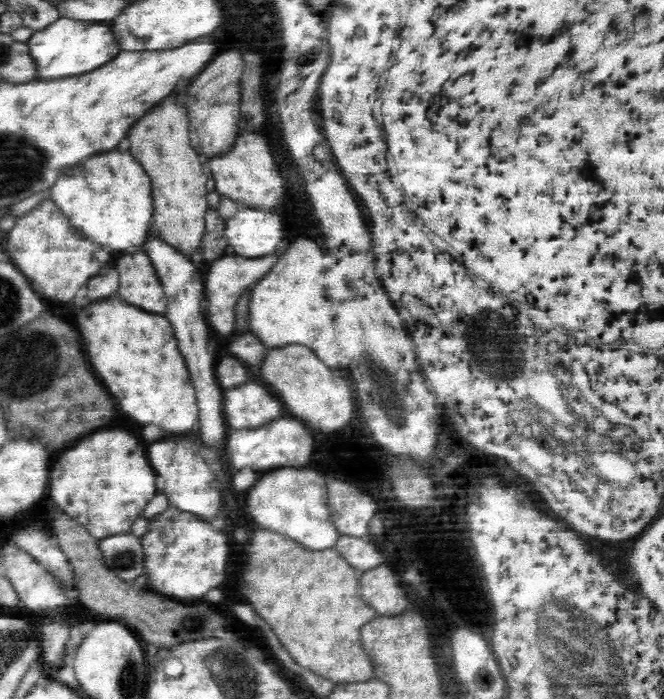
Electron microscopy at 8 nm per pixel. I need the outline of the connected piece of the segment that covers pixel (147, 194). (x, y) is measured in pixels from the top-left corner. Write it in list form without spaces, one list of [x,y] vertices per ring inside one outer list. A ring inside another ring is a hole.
[[[118,150],[106,151],[102,156],[93,156],[83,161],[86,168],[74,165],[66,167],[50,188],[49,199],[60,208],[66,218],[72,220],[72,226],[80,228],[90,240],[100,244],[111,253],[124,250],[140,250],[146,237],[153,232],[151,218],[153,200],[151,182],[143,166],[130,156],[130,152]],[[104,168],[112,172],[112,184],[102,192],[92,192],[86,182],[86,172],[100,178]]]

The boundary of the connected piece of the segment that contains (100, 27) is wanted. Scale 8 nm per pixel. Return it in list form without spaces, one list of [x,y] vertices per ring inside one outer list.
[[[59,17],[50,26],[34,31],[26,43],[37,64],[38,80],[68,78],[92,72],[114,60],[114,56],[118,54],[118,44],[109,24],[72,20],[66,17]]]

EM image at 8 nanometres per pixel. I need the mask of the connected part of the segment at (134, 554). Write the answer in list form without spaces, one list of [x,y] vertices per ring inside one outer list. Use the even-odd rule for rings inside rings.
[[[131,532],[103,539],[99,548],[105,565],[122,580],[128,582],[143,574],[143,548]]]

